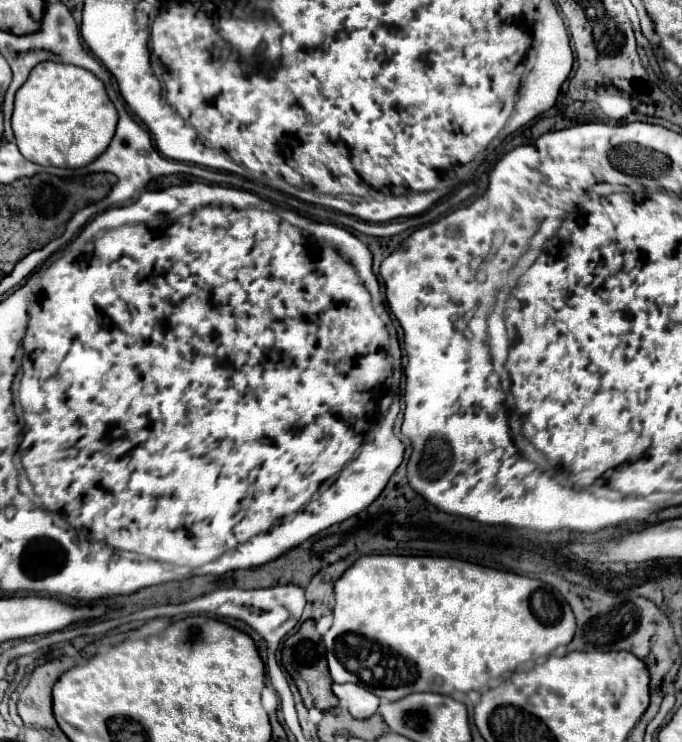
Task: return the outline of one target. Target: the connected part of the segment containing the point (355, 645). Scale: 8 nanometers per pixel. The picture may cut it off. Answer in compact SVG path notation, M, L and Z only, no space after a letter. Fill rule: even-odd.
M361 556L337 582L335 582L335 608L333 608L333 614L335 614L335 620L333 620L333 626L323 634L323 642L325 642L325 648L327 648L327 662L329 662L329 672L331 672L331 678L333 682L337 684L345 684L345 682L353 682L353 684L361 684L365 688L369 688L375 696L379 696L381 700L401 700L401 696L409 696L413 692L441 692L441 694L451 694L453 690L457 692L469 692L469 690L479 690L481 686L485 686L491 678L501 676L506 672L514 671L523 662L529 662L529 660L537 660L541 656L549 656L549 652L553 652L557 646L561 644L569 644L569 640L573 638L575 634L575 616L573 612L569 610L569 604L565 602L565 598L549 584L541 582L541 580L533 580L533 578L527 578L527 576L519 576L519 574L513 574L513 572L503 572L503 570L493 570L493 568L485 568L485 566L479 566L479 564L471 564L471 562L465 562L465 560L457 560L457 558L443 558L443 556Z

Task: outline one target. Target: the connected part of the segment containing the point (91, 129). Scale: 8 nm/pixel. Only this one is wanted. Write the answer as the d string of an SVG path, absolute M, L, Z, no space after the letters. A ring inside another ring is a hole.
M41 62L15 96L11 126L27 160L39 166L83 168L109 146L117 126L117 110L101 80L91 72L71 64Z

